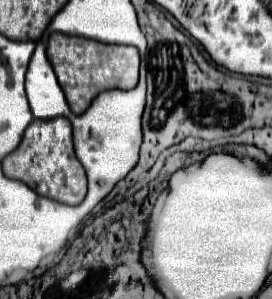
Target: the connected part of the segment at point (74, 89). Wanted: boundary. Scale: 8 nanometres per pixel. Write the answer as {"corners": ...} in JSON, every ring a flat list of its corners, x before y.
{"corners":[[50,34,46,56,56,72,58,84,62,86,68,106,74,114,82,114,96,94,110,90,110,88,122,88,130,90,138,84,138,50,134,46,116,46,116,44,102,44,90,38,80,36,66,36,66,34]]}

